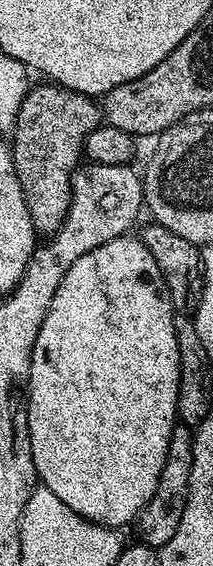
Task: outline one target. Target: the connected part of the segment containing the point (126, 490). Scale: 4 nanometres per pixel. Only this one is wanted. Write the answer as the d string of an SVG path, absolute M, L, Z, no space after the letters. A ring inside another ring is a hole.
M124 236L114 238L101 248L93 248L93 252L85 252L65 272L65 280L57 288L53 296L53 304L49 304L49 312L39 326L37 340L31 357L31 379L27 385L27 427L33 452L33 464L38 481L54 492L60 500L65 500L73 512L83 518L96 522L98 526L112 528L130 527L138 518L141 508L149 504L149 496L157 492L157 480L161 476L161 468L165 465L165 452L169 452L169 436L177 424L177 388L179 387L179 349L177 348L177 332L175 331L176 307L171 304L171 297L163 279L161 268L157 268L157 260L145 248L138 237Z

